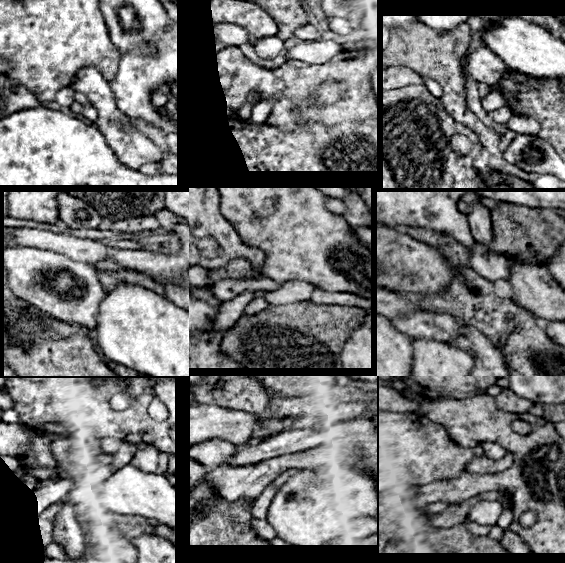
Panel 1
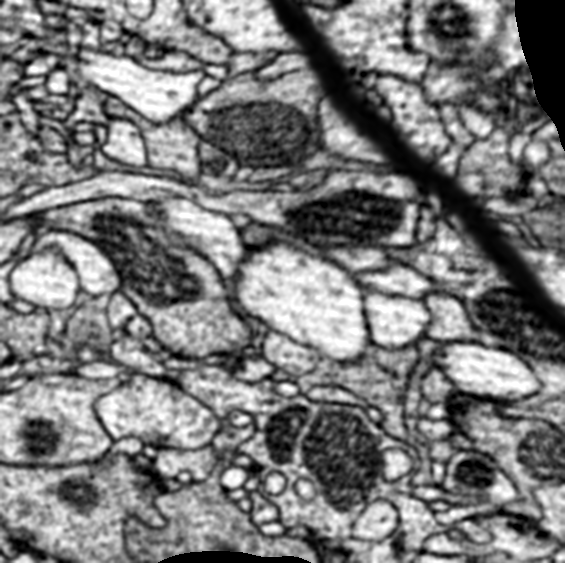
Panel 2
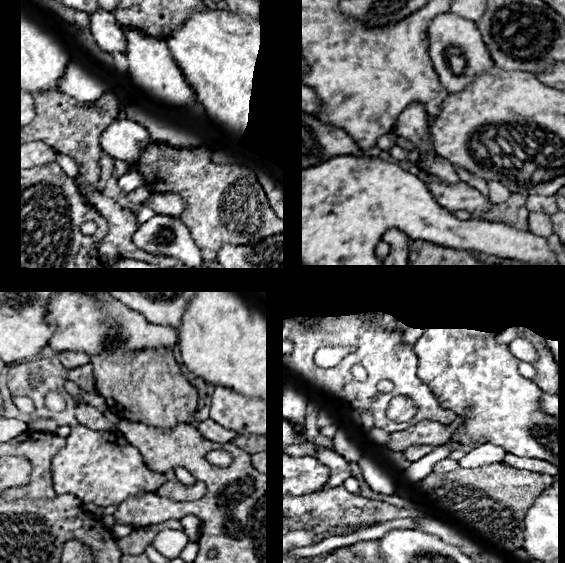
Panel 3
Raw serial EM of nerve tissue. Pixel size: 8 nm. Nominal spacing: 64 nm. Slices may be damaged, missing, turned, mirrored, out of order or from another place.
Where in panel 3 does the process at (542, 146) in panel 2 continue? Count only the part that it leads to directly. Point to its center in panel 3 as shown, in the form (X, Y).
(535, 203)

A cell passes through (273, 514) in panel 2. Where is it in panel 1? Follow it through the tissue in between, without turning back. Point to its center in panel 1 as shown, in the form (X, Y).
(512, 543)

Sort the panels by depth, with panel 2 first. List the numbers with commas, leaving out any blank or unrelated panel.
2, 1, 3

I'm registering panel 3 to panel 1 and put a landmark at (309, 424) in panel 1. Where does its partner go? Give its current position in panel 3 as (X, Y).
(315, 520)

